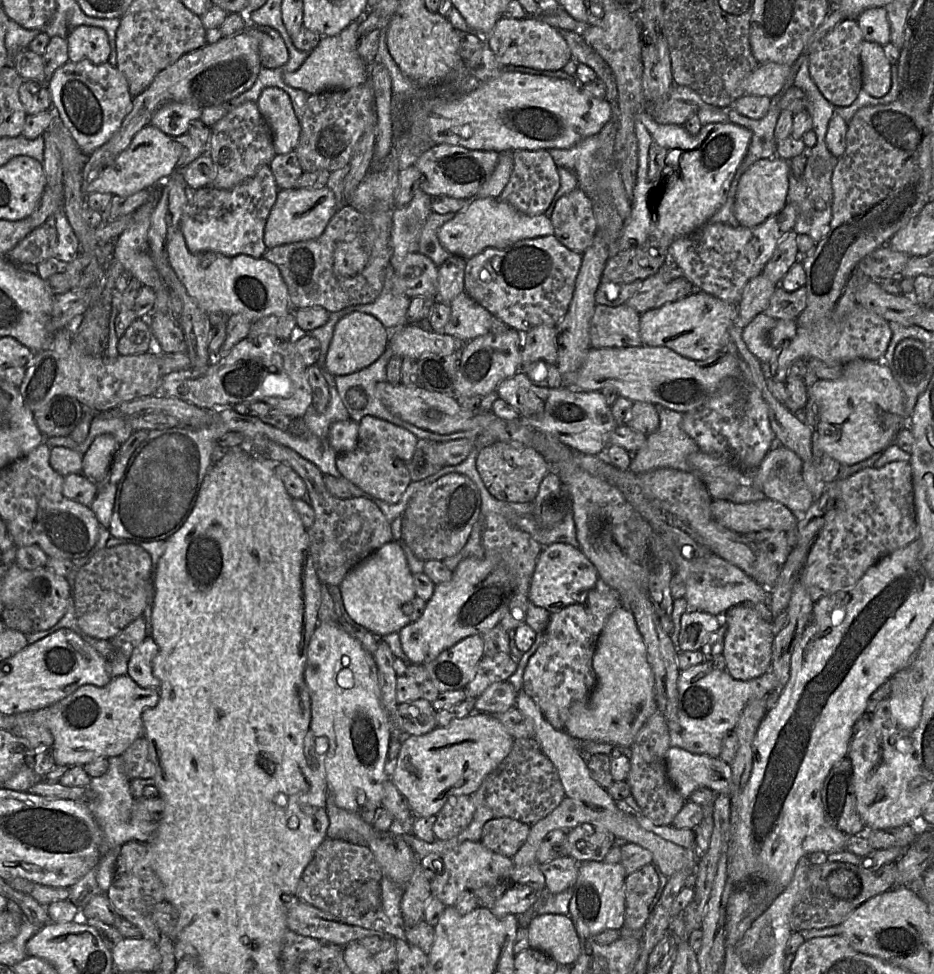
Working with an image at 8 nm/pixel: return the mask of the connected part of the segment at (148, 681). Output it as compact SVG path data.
M147 636L133 650L127 662L126 675L131 677L133 681L143 688L159 689L160 682L152 673L152 662L157 652L157 645L151 637Z

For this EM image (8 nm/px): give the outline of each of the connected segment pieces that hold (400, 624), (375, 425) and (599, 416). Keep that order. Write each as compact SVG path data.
M392 540L353 567L340 584L340 593L348 615L376 636L399 632L410 623L403 606L416 596L414 580L400 544Z
M364 416L358 423L357 446L353 451L337 454L337 468L346 479L363 491L395 504L412 482L410 464L418 438L409 430L374 416Z
M520 370L501 381L497 392L499 399L503 399L519 411L522 421L534 429L555 436L573 451L582 454L604 455L610 445L610 435L618 426L611 407L600 391L583 391L566 386L539 387Z

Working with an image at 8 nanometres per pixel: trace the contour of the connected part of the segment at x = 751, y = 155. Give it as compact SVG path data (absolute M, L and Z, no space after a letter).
M794 67L783 86L783 89L770 98L770 107L765 117L751 119L739 114L736 110L729 110L729 121L732 124L747 128L751 132L751 140L747 152L736 170L734 178L738 184L744 172L756 161L776 157L776 144L774 140L775 126L779 117L778 103L788 90L793 86L795 76Z

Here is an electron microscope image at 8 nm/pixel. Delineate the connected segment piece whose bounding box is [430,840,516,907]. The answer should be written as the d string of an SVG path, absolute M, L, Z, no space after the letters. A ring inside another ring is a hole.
M470 840L441 855L441 861L441 870L430 880L430 891L431 895L438 898L446 907L455 905L462 892L491 885L516 866L511 857L491 851L480 841Z

